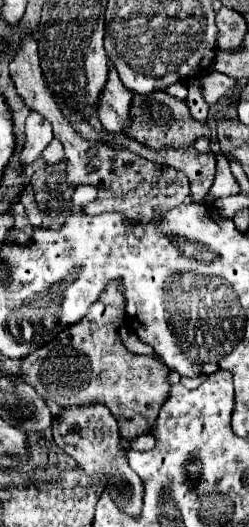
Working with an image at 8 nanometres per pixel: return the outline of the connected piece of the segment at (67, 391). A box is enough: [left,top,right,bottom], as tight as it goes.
[19,302,171,440]

